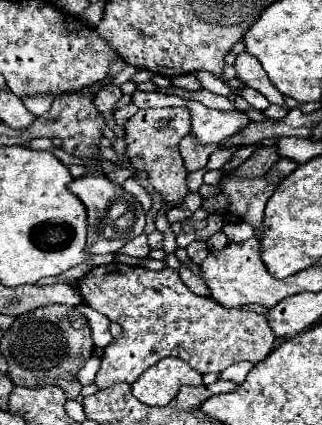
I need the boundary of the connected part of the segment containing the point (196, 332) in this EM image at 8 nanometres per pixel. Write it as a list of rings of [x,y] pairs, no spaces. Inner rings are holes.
[[[109,263],[103,267],[91,269],[83,279],[79,279],[77,289],[83,297],[83,303],[107,315],[111,321],[123,327],[121,339],[117,343],[107,345],[101,357],[101,369],[97,371],[95,383],[97,389],[109,389],[117,383],[135,383],[137,377],[147,371],[151,365],[161,361],[163,357],[179,357],[187,361],[199,373],[219,373],[233,363],[263,361],[275,343],[275,333],[271,331],[265,315],[259,315],[251,309],[243,307],[223,307],[211,297],[193,295],[181,281],[177,269],[165,267],[161,271],[151,271],[145,267],[131,267],[123,263]]]

